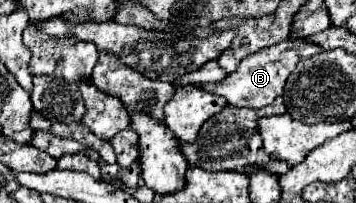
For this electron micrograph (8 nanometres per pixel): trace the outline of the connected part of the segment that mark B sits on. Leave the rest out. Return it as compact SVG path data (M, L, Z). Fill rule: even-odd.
M288 38L280 44L274 44L270 48L262 48L258 54L250 54L246 56L238 68L230 74L226 74L224 80L214 82L214 84L202 84L200 88L212 94L218 94L222 98L226 98L228 104L232 106L246 106L246 108L264 108L268 104L272 104L272 100L276 96L282 94L286 78L290 76L290 72L296 68L298 62L314 56L320 52L320 46L308 42L308 40L296 40L296 38Z

